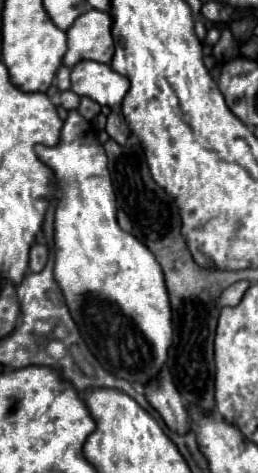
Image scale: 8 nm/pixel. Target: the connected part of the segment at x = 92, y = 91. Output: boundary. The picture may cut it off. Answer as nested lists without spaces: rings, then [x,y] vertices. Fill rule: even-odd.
[[[83,60],[71,70],[71,90],[111,108],[123,102],[129,90],[129,82],[107,64]]]

